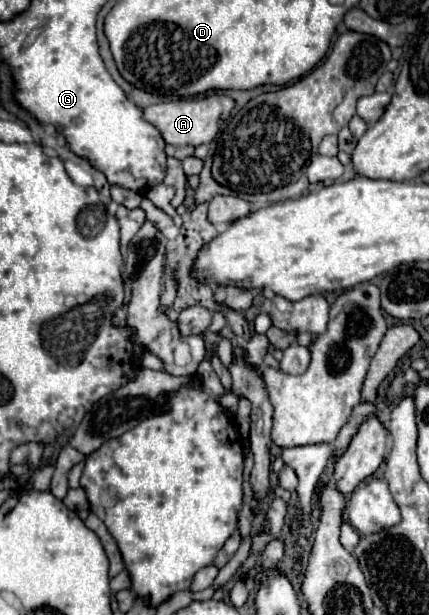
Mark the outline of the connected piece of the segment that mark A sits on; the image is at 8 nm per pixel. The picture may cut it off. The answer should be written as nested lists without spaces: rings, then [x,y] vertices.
[[[212,93],[206,97],[192,97],[192,99],[178,99],[178,101],[150,105],[144,109],[144,119],[162,133],[162,137],[168,145],[198,147],[202,143],[210,143],[218,135],[220,125],[222,125],[222,121],[228,119],[232,107],[234,107],[234,101],[230,97]]]

